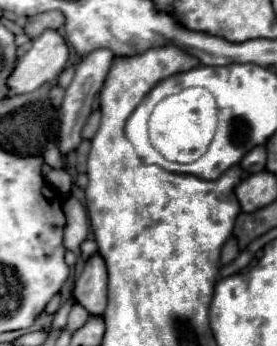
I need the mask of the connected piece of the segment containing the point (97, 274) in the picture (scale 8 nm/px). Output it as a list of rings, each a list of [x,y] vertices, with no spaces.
[[[99,254],[85,260],[85,268],[75,284],[75,300],[93,316],[103,316],[107,306],[107,268]]]

